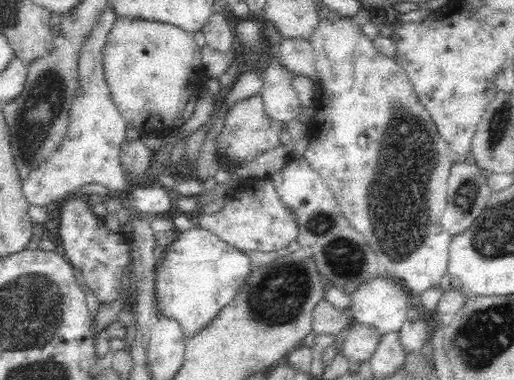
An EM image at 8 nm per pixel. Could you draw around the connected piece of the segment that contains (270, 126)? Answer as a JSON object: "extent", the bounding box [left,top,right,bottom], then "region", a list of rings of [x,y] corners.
{"extent":[216,93,285,161],"region":[[[253,93],[251,97],[236,101],[224,116],[224,127],[216,138],[216,149],[217,153],[222,153],[228,161],[235,158],[252,158],[280,144],[280,133],[285,126],[277,123],[265,113],[259,93]]]}

